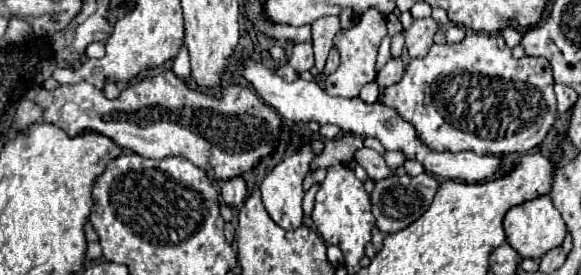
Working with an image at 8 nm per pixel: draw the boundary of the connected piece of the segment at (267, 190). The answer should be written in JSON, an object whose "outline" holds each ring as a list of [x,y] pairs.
{"outline":[[[303,146],[299,152],[289,154],[281,164],[277,164],[273,170],[269,170],[267,176],[263,178],[263,182],[259,184],[265,210],[285,230],[301,226],[301,220],[303,220],[303,208],[301,208],[301,200],[303,200],[303,178],[309,172],[309,164],[311,164],[313,158],[315,158],[315,154],[311,152],[311,148]]]}

